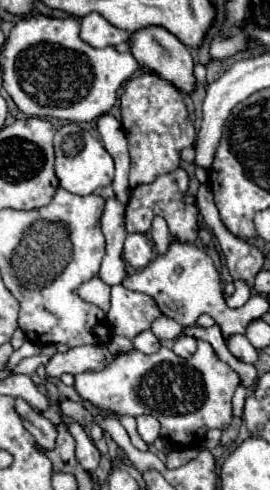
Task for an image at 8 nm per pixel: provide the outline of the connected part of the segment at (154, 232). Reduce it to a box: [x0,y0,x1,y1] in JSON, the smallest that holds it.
[151,216,171,254]

